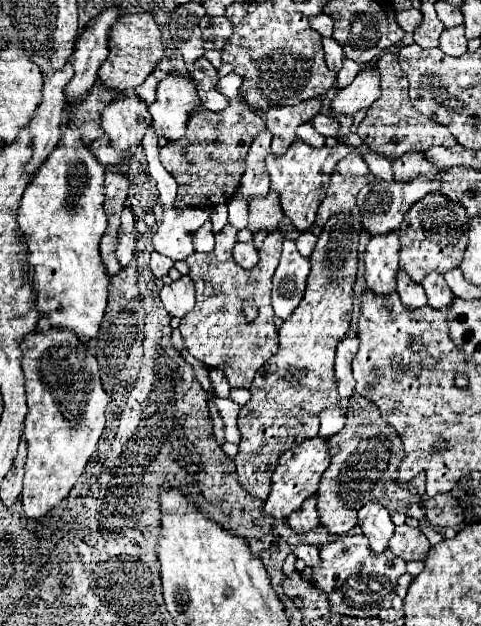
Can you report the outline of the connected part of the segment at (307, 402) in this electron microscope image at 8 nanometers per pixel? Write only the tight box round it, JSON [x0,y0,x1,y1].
[235,215,363,501]

